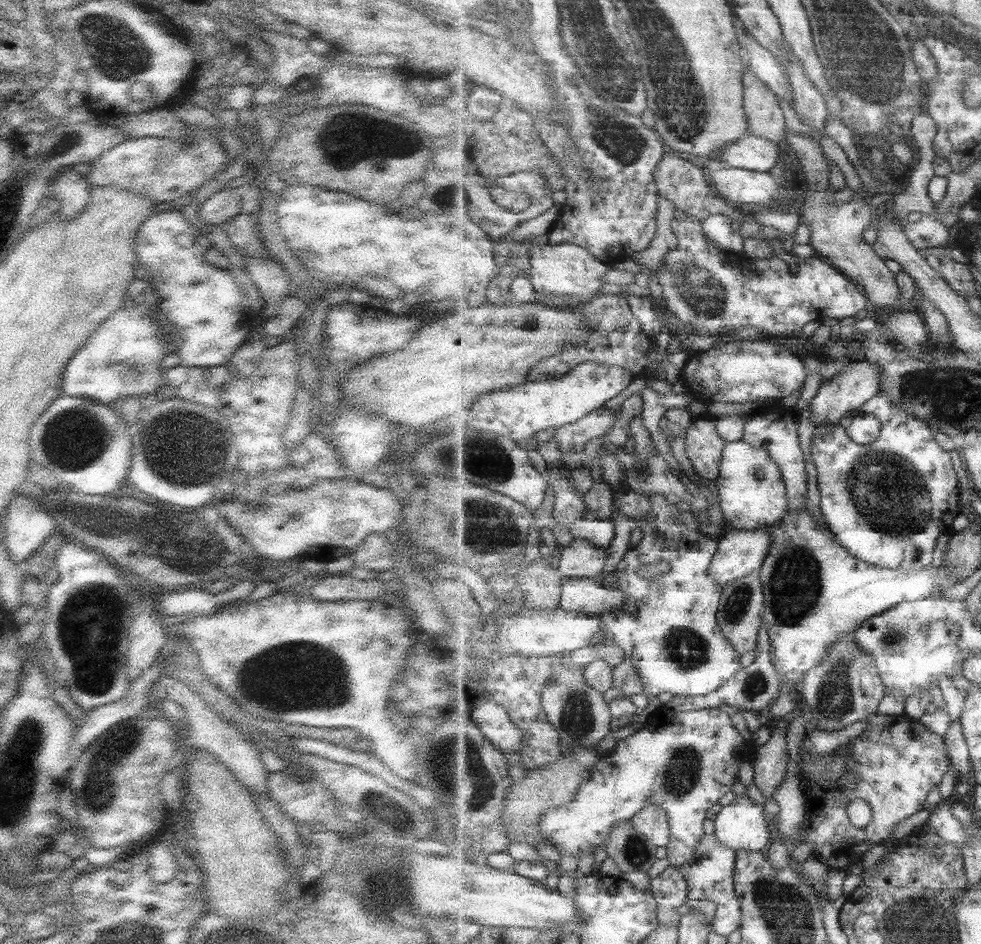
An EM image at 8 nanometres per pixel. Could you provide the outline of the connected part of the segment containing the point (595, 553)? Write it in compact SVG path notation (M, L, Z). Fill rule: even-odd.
M575 539L562 549L558 569L564 578L595 578L606 566L606 549L585 539Z

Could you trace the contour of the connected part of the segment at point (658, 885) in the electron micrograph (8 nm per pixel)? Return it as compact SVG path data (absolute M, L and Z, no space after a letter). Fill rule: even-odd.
M669 865L650 882L650 892L658 902L658 921L663 926L679 926L681 915L675 908L689 900L689 884L679 867Z

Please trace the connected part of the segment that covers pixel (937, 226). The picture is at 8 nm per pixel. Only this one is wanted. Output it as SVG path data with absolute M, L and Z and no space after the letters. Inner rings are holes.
M924 214L919 222L909 223L904 231L919 251L945 247L950 237L950 228L943 224L943 220L929 214Z

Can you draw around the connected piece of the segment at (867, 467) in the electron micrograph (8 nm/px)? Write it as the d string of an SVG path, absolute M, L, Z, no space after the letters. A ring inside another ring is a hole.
M877 394L853 415L867 413L875 415L882 424L880 435L871 444L857 444L847 434L850 420L817 427L813 437L811 455L816 468L820 510L829 530L851 554L875 566L893 570L923 570L933 560L933 550L941 534L950 533L953 520L961 514L959 482L953 470L951 454L943 450L935 440L934 430L927 421L916 414L899 408L889 396Z

